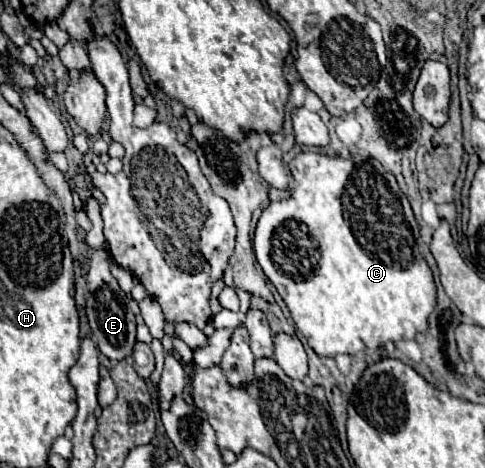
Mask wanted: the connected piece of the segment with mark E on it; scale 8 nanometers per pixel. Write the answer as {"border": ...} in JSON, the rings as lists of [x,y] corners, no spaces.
{"border":[[[75,172],[73,182],[75,182],[75,188],[77,188],[81,200],[85,202],[85,212],[87,212],[87,216],[91,220],[91,230],[87,230],[85,238],[83,238],[83,242],[93,250],[93,256],[91,256],[91,262],[89,262],[89,272],[87,272],[87,286],[89,286],[89,292],[87,292],[87,318],[89,318],[89,326],[91,326],[93,338],[97,340],[97,348],[99,348],[101,354],[105,354],[111,362],[125,360],[131,354],[133,346],[135,346],[135,314],[127,306],[129,296],[119,288],[117,280],[109,272],[109,254],[105,250],[101,208],[99,208],[97,200],[93,198],[93,194],[91,194],[91,190],[87,186],[85,174]]]}

